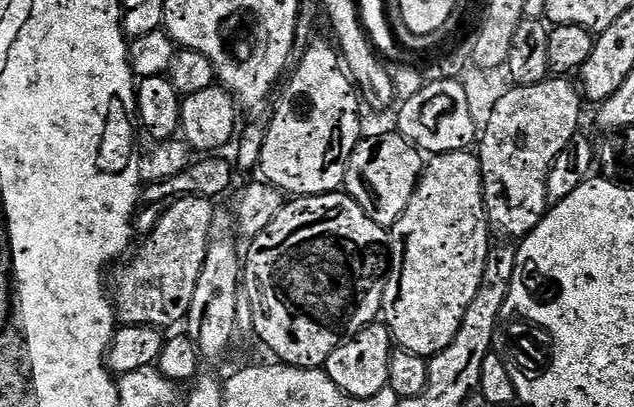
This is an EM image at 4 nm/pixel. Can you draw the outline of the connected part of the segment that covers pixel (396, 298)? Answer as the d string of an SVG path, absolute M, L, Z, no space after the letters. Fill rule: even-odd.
M472 151L464 152L442 152L434 155L433 160L424 165L421 173L421 181L417 183L415 194L411 198L411 202L407 202L407 210L403 210L403 214L397 219L397 223L391 229L391 263L389 266L389 274L385 277L385 293L381 299L381 310L383 313L383 323L389 330L389 335L393 337L397 348L406 348L411 354L432 358L435 354L439 354L443 350L447 350L447 346L451 346L451 342L455 338L455 334L459 334L459 326L465 317L467 306L471 306L471 302L475 298L475 294L479 290L479 286L483 282L483 274L485 273L485 263L489 257L489 249L491 247L491 229L489 219L485 213L485 195L483 195L483 174L481 173L481 161L476 155L472 156Z

